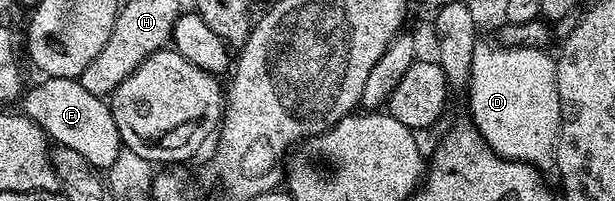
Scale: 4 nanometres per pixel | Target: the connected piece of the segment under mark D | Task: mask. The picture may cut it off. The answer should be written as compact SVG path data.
M479 43L474 46L470 64L470 117L479 135L501 157L509 161L527 161L546 171L558 152L558 133L562 129L562 104L558 90L558 66L546 49L509 49L507 45Z

